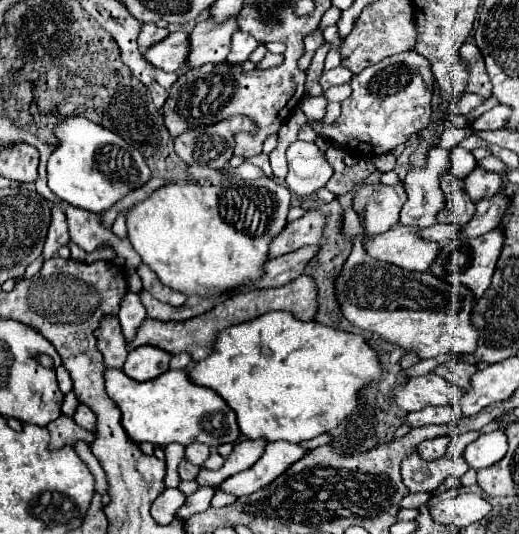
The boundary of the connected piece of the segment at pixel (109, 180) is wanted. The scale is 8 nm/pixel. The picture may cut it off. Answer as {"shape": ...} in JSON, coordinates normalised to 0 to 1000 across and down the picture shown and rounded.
{"shape":[[[123,217],[123,225],[104,236],[104,251],[112,270],[92,296],[92,352],[139,386],[193,401],[250,356],[289,337],[281,300],[254,270],[162,217]]]}

